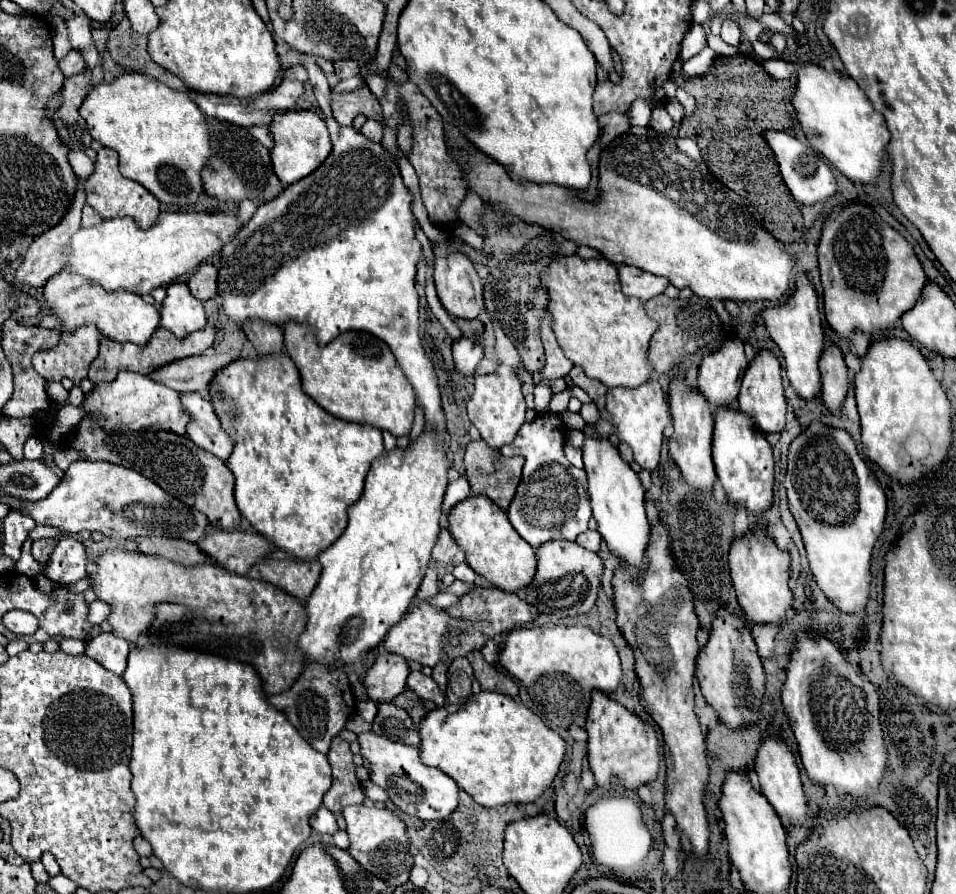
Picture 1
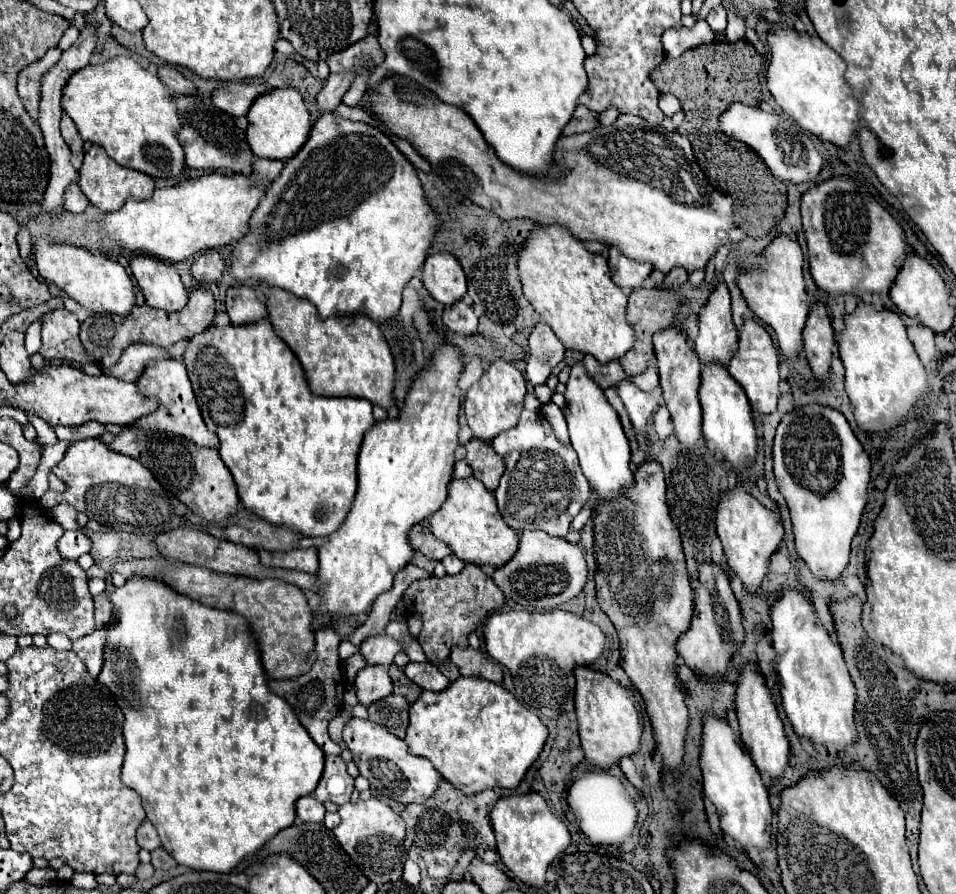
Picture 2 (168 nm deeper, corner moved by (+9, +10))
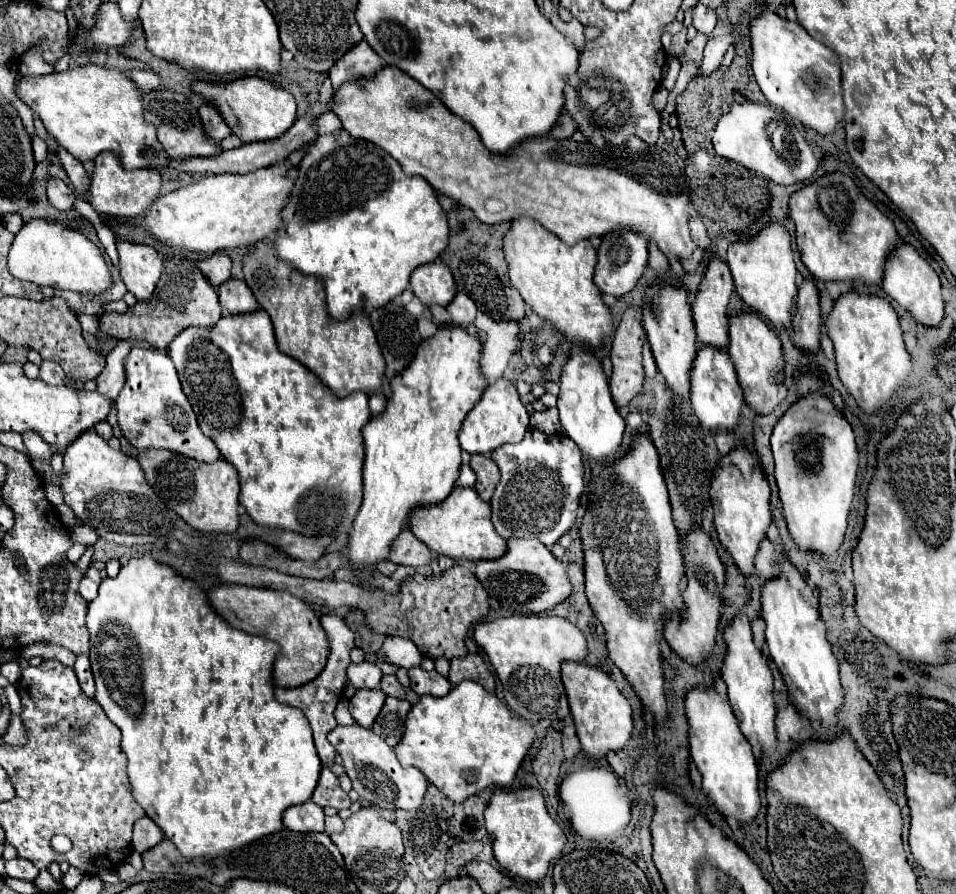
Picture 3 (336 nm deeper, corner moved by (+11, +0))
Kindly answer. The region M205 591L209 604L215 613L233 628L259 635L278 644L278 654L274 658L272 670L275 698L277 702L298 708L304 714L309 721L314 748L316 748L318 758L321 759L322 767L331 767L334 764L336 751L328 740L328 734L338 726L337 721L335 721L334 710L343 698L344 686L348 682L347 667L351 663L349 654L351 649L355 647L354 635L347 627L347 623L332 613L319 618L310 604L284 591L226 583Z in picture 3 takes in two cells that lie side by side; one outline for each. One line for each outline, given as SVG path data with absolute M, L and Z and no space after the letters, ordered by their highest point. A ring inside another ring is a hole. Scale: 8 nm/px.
M223 583L205 591L215 613L233 628L278 644L278 654L274 658L272 670L274 687L302 686L319 676L325 668L330 651L327 636L312 606L301 598L284 591L242 584Z
M325 614L320 618L321 627L327 636L330 651L325 668L311 682L295 688L274 687L274 695L277 702L298 708L309 721L311 727L314 748L318 758L321 759L322 767L331 767L334 764L336 751L328 740L328 734L338 726L335 721L334 710L343 698L343 691L347 680L347 667L351 663L349 654L355 647L353 632L347 627L344 619L334 614Z

